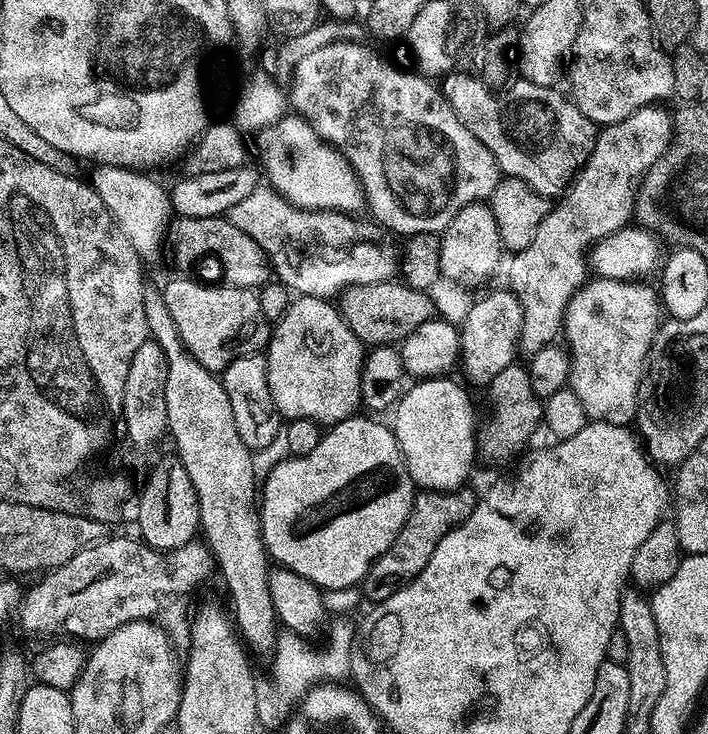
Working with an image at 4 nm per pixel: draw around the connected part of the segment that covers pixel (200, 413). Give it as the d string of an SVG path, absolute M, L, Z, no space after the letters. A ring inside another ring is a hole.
M152 282L145 283L142 290L142 310L146 310L146 326L151 339L162 346L166 354L168 369L166 370L166 418L168 432L176 443L175 455L180 457L182 466L186 466L186 474L196 491L198 510L200 511L200 532L209 548L218 576L224 579L228 592L232 595L234 608L234 624L241 633L248 635L250 643L264 648L270 646L276 636L277 614L274 602L270 598L268 589L268 573L270 571L270 557L264 546L264 535L260 529L260 513L258 511L258 481L251 468L253 449L247 448L238 438L238 428L234 426L234 410L230 410L230 398L226 398L226 390L221 377L215 372L206 370L204 366L184 351L184 343L180 340L174 318L170 318L170 310L164 301L164 293Z

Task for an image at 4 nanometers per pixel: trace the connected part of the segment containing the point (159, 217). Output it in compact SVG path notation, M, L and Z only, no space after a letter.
M100 166L95 169L97 172L90 177L90 183L96 189L98 198L102 198L102 202L108 207L108 211L112 213L116 219L116 225L122 230L122 234L126 234L126 238L130 242L130 246L134 246L134 250L140 255L141 261L145 265L152 264L160 256L160 247L165 247L166 237L170 232L170 221L173 219L172 198L167 187L163 188L156 180L151 180L151 175L145 174L140 170L130 168L114 168L111 166Z

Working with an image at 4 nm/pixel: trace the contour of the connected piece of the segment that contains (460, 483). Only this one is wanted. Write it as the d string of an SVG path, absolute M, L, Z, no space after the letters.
M424 378L412 389L405 391L394 405L396 424L394 431L400 452L404 456L404 465L413 485L417 489L430 492L452 492L456 488L465 487L468 475L472 472L472 463L477 463L476 430L478 412L472 409L472 400L468 397L469 389L463 383L455 384L452 378Z

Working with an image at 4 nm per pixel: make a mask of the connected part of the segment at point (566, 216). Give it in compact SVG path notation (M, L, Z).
M649 106L638 110L634 114L630 114L630 118L622 118L622 122L614 122L613 124L605 124L597 131L596 141L592 147L592 152L588 156L588 161L580 167L579 172L576 173L576 179L568 185L566 191L549 207L546 218L542 218L542 222L538 226L538 230L534 230L534 234L530 238L530 246L526 246L522 251L515 253L511 257L512 261L508 264L508 284L513 296L515 296L517 302L520 304L520 310L522 313L522 328L525 333L532 332L540 324L540 319L548 312L548 304L560 304L559 306L567 305L569 296L585 283L586 275L584 276L584 268L586 272L586 249L595 244L597 240L601 240L603 236L609 236L614 234L620 228L629 227L630 221L628 220L632 216L632 184L637 183L638 177L643 175L645 169L649 168L651 164L656 163L656 160L667 149L671 141L671 133L673 129L673 117L667 112L664 113L660 106Z

